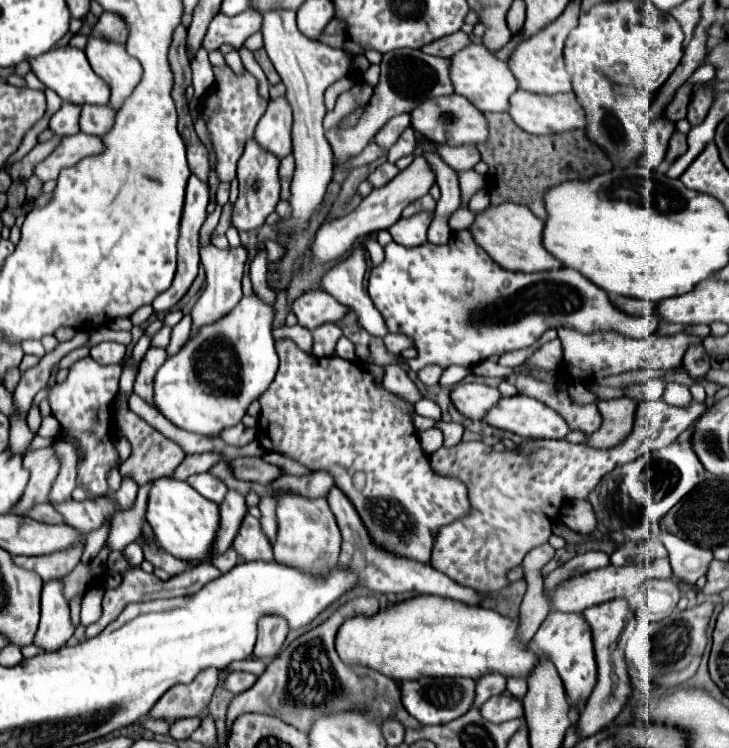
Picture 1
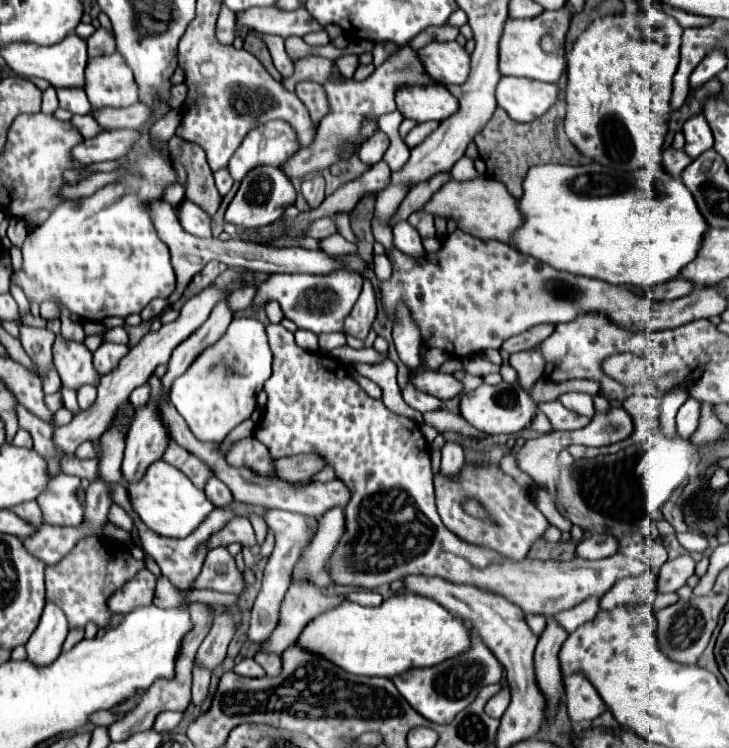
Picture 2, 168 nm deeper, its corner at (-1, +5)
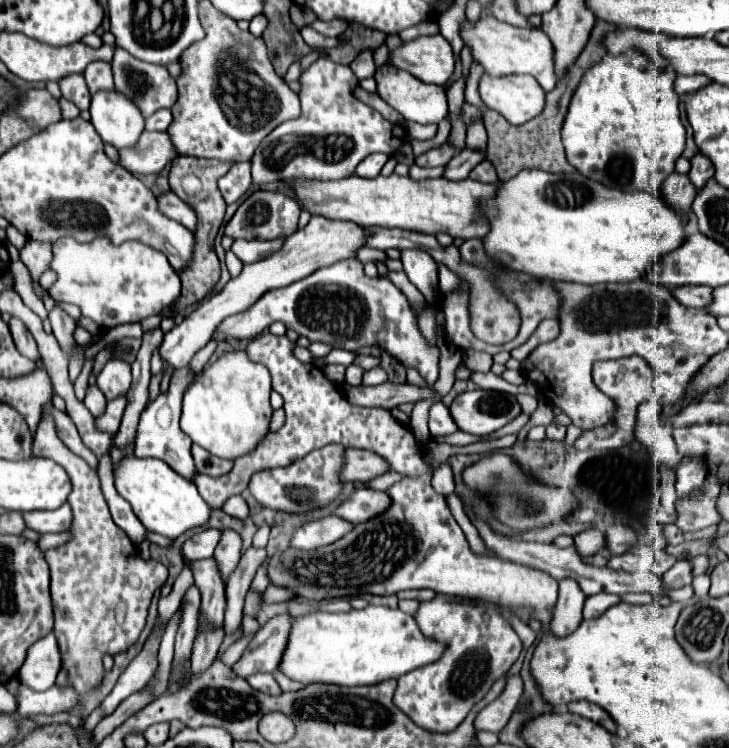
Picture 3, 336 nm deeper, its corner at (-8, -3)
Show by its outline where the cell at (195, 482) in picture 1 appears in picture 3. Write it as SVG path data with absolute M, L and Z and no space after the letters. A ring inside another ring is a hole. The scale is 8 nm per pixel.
M238 495L238 497L230 497L226 503L224 503L224 509L222 509L224 513L228 513L228 515L232 515L232 517L238 517L238 519L244 519L244 517L248 517L248 505L246 505L246 501Z

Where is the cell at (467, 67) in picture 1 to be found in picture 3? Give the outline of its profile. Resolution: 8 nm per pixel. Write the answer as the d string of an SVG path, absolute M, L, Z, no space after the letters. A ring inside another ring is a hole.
M440 33L404 41L400 47L390 51L388 59L394 67L434 85L444 85L450 79L456 63L450 43Z

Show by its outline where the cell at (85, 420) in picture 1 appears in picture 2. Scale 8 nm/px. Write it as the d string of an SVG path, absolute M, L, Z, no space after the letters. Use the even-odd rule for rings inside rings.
M57 335L53 345L53 361L63 387L77 391L83 385L97 387L101 381L101 375L93 367L93 355L83 343L67 343L61 335Z

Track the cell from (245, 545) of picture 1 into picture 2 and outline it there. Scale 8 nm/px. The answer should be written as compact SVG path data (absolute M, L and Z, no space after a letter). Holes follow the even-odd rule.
M233 517L219 533L209 539L209 547L227 547L229 543L241 543L243 547L255 547L257 537L247 517Z

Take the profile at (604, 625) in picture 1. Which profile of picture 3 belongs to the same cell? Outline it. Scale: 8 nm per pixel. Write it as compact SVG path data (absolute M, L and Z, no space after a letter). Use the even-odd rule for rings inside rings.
M686 559L678 561L662 579L664 579L664 585L672 587L672 589L690 585L692 583L692 565L690 565L690 561L686 561Z

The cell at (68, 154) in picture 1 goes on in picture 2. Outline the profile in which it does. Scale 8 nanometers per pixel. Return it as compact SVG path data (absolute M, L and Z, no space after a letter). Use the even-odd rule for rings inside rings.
M113 129L101 131L93 139L83 139L71 151L71 157L81 165L91 165L99 161L115 161L125 157L133 141L137 139L137 131L133 129Z

